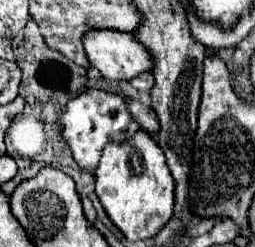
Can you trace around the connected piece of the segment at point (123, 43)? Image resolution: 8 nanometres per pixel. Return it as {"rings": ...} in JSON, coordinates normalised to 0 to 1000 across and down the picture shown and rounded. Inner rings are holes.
{"rings":[[[345,121],[322,154],[361,275],[424,324],[510,324],[596,275],[596,243],[549,170],[463,121]]]}

